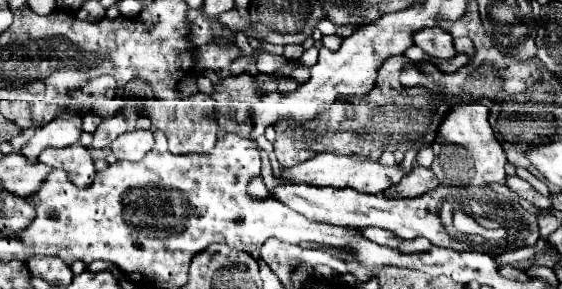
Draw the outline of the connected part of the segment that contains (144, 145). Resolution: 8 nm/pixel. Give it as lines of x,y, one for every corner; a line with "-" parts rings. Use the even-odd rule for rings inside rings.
130,131
120,135
112,145
110,151
116,159
126,161
140,161
150,149
154,147
154,135
152,131

